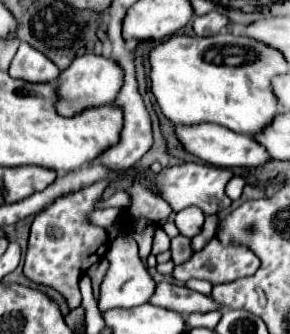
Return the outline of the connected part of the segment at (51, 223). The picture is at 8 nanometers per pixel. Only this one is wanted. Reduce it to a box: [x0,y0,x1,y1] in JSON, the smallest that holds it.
[24,181,110,309]

